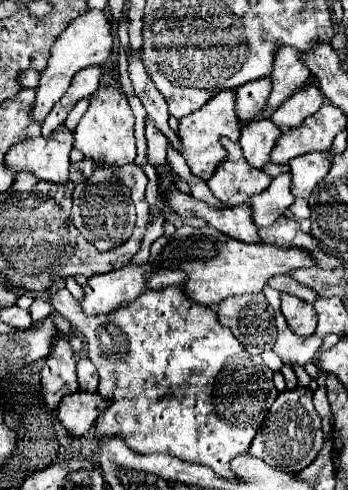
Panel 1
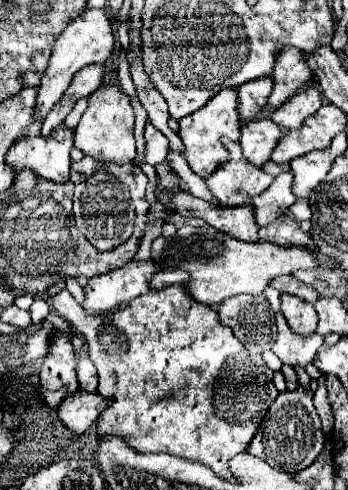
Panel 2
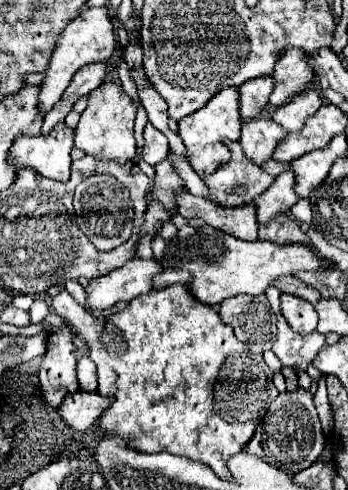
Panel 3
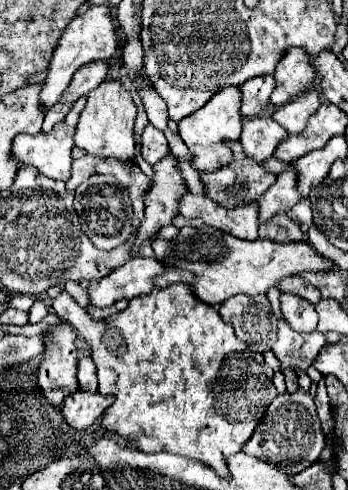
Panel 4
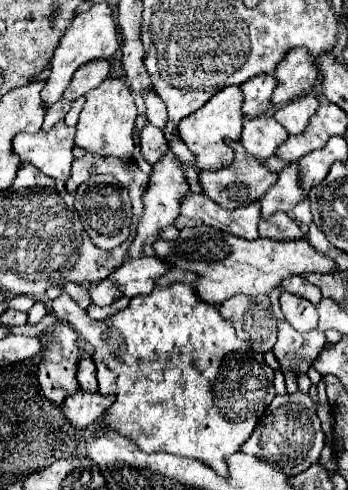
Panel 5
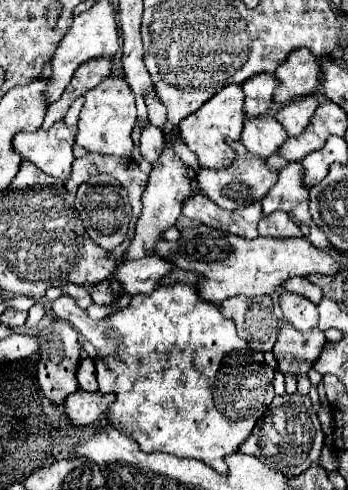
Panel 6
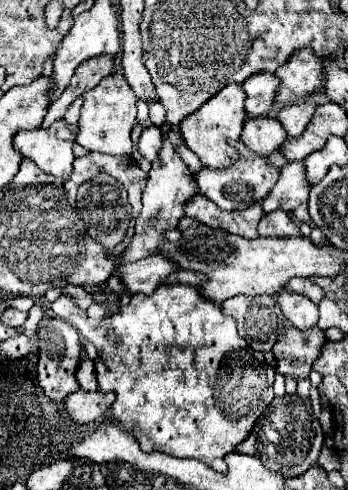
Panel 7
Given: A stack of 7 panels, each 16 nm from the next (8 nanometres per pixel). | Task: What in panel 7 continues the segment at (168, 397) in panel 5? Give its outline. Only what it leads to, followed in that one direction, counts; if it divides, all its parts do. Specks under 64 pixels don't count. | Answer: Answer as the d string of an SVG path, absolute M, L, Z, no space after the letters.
M162 284L150 296L132 296L130 304L124 306L116 316L104 318L98 324L92 324L86 312L80 310L68 296L54 300L52 312L78 328L78 332L94 344L98 352L96 374L100 392L116 394L116 400L110 408L110 418L118 426L128 428L144 452L166 452L178 458L194 458L208 464L216 472L226 474L224 456L232 454L236 446L248 438L252 424L220 416L220 408L216 408L216 400L212 400L212 384L216 384L216 372L220 372L224 356L228 356L228 352L244 352L244 348L250 346L238 336L236 322L222 316L220 306L202 298L194 286Z

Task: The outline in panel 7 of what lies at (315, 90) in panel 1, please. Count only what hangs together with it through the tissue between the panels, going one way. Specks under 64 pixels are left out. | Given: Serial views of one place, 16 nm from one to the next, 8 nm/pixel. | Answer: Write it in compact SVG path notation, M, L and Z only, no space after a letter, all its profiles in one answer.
M306 98L304 102L296 102L296 104L284 106L276 114L276 120L280 120L280 124L284 126L284 130L288 132L288 138L296 138L296 136L300 136L304 132L304 128L308 126L316 106L318 104L312 98Z

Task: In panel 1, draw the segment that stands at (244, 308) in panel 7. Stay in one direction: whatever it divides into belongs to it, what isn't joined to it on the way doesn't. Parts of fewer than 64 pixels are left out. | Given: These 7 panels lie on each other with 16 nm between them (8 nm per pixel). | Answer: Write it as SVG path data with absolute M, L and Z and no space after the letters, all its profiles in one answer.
M242 294L224 298L216 306L218 322L232 330L250 354L262 354L276 342L274 310L264 294Z

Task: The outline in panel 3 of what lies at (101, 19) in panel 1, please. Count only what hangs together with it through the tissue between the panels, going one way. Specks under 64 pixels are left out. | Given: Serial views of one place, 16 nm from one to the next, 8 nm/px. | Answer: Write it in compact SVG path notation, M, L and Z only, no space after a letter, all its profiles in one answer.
M106 6L102 8L88 8L82 12L78 18L74 18L62 32L62 36L56 40L56 46L52 50L52 58L46 70L46 76L40 84L38 92L38 106L40 106L40 116L44 116L64 94L68 88L72 76L88 64L94 62L106 62L116 48L116 36L114 36L114 24L110 18L110 12Z

